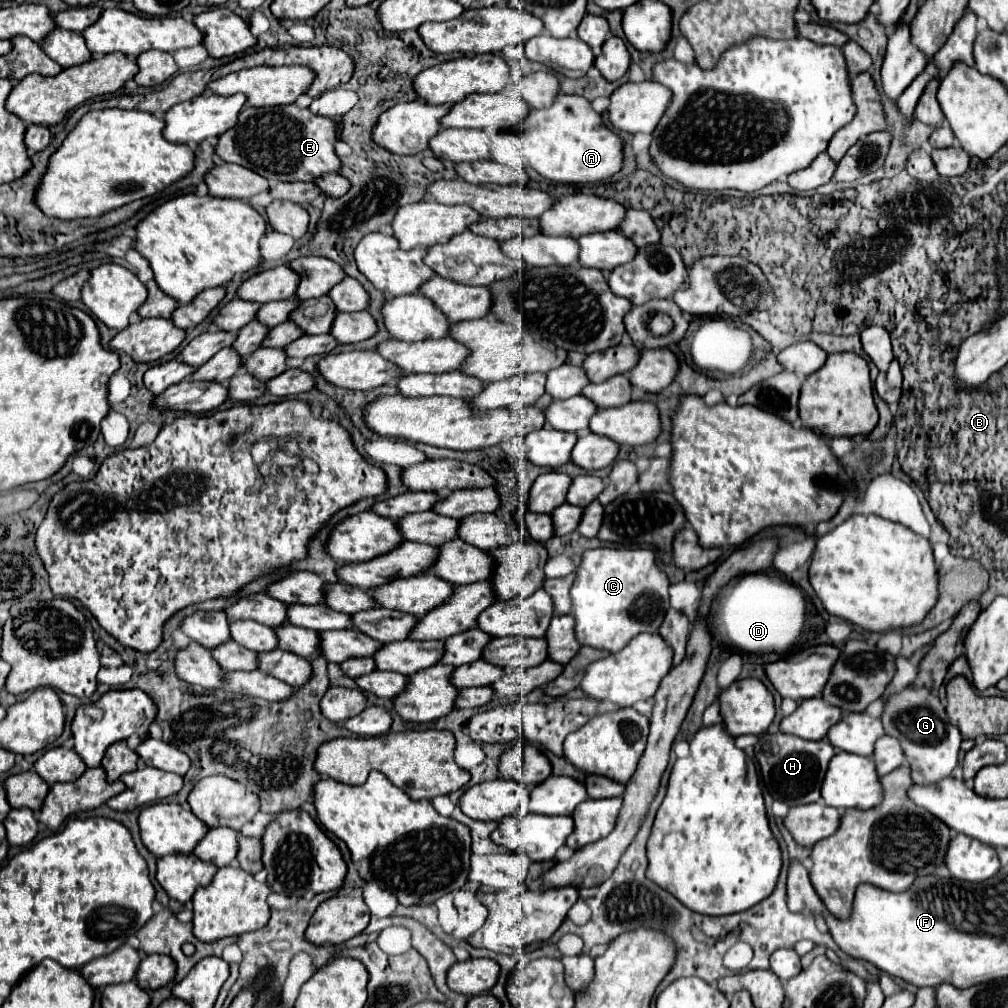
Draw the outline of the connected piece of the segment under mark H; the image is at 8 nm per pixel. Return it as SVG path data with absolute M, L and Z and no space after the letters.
M764 733L758 737L758 743L754 747L754 755L762 769L762 779L766 789L780 801L788 803L790 807L816 803L820 799L820 787L822 779L826 775L828 763L834 757L836 749L826 741L804 741L796 735L786 733Z

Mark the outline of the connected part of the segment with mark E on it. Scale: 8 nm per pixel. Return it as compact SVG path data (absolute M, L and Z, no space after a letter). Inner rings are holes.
M290 105L248 107L242 109L232 129L218 137L216 155L222 161L242 165L270 183L276 181L314 181L324 173L340 169L340 159L334 153L336 123L332 119L310 113L308 109Z

